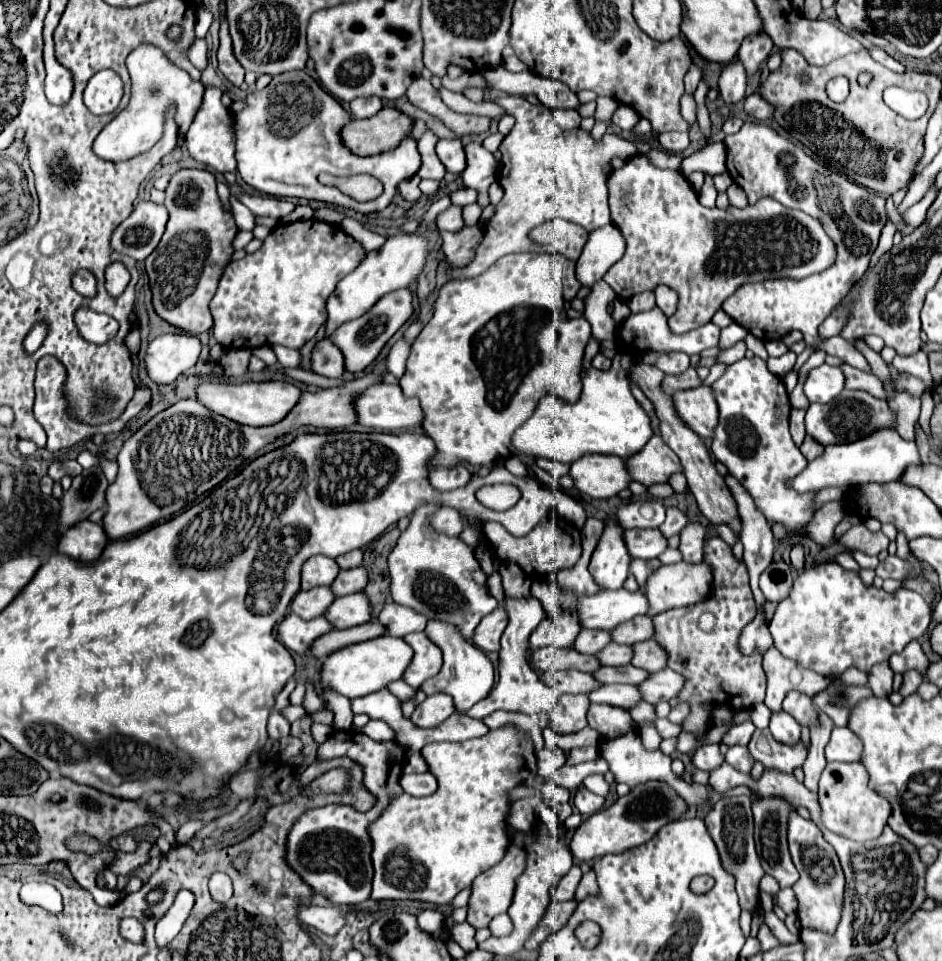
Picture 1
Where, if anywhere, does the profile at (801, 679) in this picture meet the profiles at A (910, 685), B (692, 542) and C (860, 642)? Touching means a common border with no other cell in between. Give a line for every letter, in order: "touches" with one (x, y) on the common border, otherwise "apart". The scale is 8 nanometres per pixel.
A: apart
B: apart
C: touches (800, 663)

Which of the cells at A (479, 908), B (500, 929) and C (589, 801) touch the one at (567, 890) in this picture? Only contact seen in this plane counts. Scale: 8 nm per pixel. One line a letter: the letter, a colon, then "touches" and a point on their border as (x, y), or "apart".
A: apart
B: apart
C: apart

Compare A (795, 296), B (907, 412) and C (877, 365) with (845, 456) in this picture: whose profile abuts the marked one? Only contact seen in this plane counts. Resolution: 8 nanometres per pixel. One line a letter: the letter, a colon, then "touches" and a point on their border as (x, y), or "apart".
A: apart
B: touches (901, 435)
C: apart

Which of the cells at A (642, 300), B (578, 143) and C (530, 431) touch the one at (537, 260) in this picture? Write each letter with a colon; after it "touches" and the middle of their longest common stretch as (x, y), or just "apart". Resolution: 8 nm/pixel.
A: apart
B: touches (495, 262)
C: touches (556, 396)

